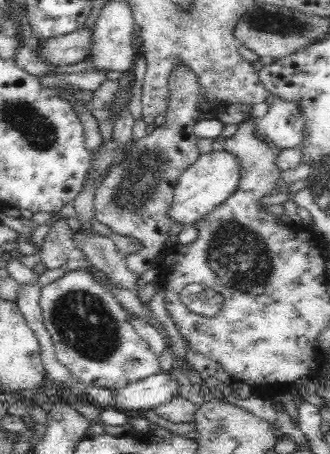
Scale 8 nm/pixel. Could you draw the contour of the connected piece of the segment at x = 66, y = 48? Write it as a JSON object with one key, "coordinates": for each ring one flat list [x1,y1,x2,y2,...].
{"coordinates":[[85,27,67,36,50,38,42,46,42,60,57,67,84,61,92,51,93,33,93,29]]}

